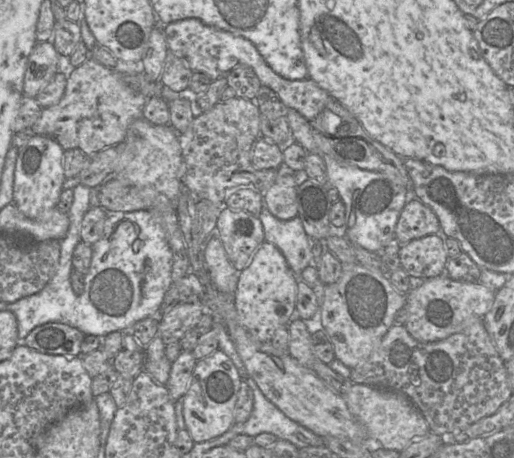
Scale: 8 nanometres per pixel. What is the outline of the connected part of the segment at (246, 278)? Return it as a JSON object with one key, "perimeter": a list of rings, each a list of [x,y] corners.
{"perimeter":[[[264,241],[254,252],[247,267],[238,275],[233,302],[239,324],[261,342],[270,342],[276,330],[287,327],[296,316],[297,278],[281,251],[272,243]]]}

